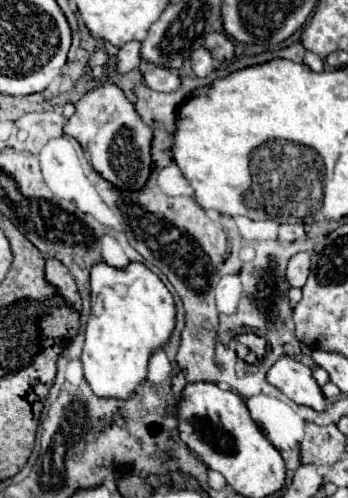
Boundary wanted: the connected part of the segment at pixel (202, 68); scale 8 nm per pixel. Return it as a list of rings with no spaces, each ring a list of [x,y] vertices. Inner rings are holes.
[[[199,47],[191,53],[191,67],[197,77],[205,77],[211,73],[211,53],[205,47]]]

